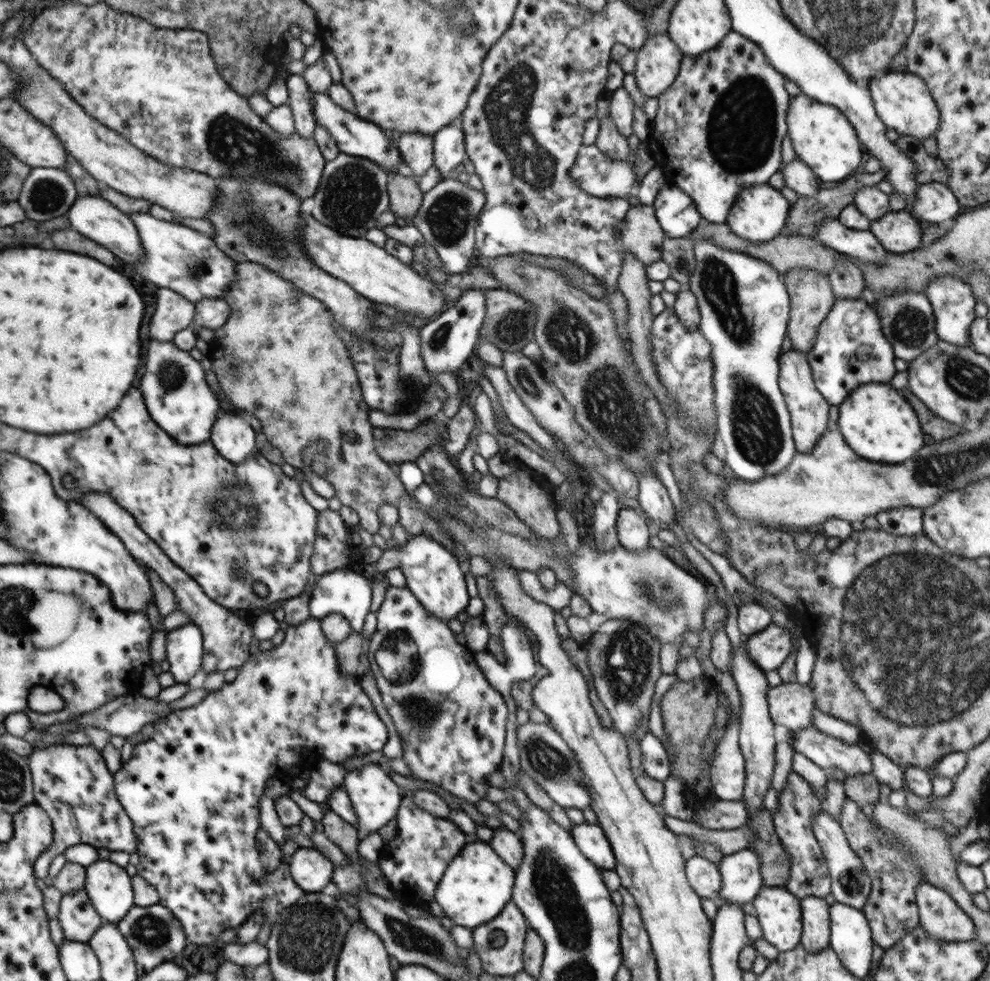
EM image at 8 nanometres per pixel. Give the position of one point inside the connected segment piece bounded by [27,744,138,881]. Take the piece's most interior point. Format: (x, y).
(72, 784)

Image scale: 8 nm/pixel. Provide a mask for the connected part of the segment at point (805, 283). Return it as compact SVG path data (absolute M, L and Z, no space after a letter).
M793 269L785 274L784 282L789 292L791 306L787 334L792 342L792 349L806 355L813 349L819 326L829 315L836 296L828 276L820 274L817 270Z

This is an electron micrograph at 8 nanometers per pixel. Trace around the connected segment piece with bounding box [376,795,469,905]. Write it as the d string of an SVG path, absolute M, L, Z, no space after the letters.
M406 795L401 800L397 815L397 833L382 849L377 867L381 868L391 890L401 902L432 902L435 890L450 861L468 843L464 834L450 819L438 818L414 804L413 798Z

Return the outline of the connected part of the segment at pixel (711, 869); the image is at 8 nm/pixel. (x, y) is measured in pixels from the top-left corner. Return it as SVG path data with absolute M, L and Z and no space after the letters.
M694 855L685 860L685 873L690 886L698 893L698 896L717 902L722 884L717 864L702 856Z

